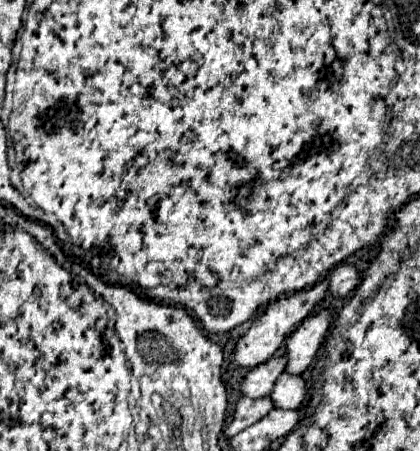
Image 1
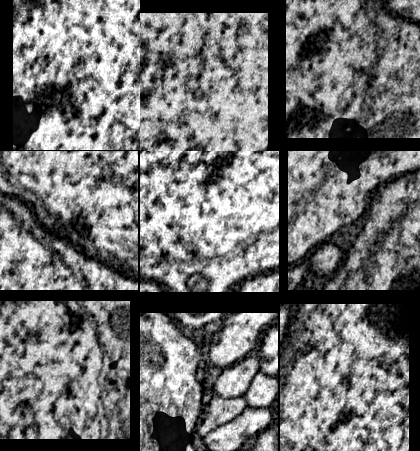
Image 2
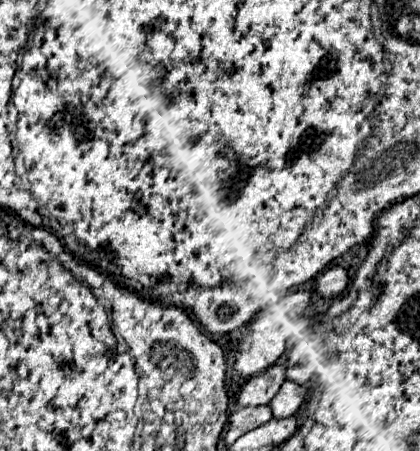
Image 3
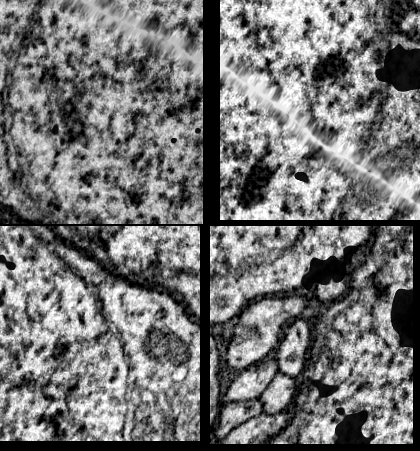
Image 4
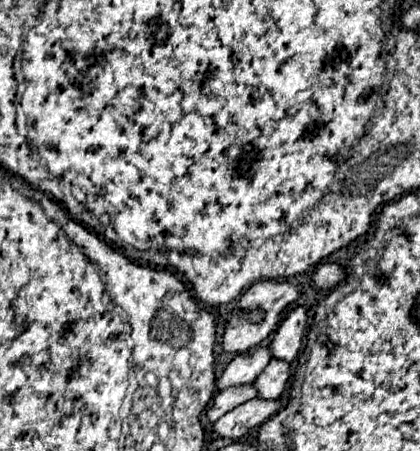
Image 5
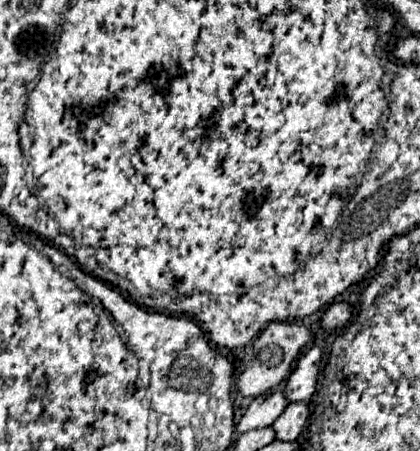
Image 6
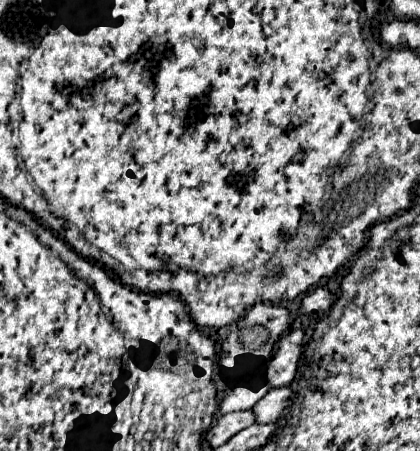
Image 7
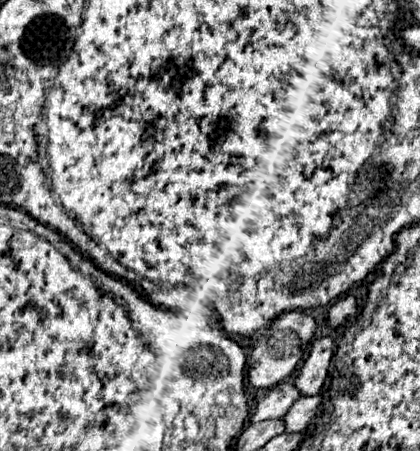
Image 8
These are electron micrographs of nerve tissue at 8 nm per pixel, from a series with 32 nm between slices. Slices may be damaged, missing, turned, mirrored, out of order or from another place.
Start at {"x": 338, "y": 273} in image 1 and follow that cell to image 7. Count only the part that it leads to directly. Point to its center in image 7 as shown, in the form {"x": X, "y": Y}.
{"x": 321, "y": 300}

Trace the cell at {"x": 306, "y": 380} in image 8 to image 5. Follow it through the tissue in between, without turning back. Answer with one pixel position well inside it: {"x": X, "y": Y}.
{"x": 286, "y": 345}

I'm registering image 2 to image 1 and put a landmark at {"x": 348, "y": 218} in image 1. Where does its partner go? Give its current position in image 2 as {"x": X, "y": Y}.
{"x": 334, "y": 194}

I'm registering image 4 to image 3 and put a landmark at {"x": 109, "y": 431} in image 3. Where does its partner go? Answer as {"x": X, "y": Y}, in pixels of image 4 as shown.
{"x": 99, "y": 419}

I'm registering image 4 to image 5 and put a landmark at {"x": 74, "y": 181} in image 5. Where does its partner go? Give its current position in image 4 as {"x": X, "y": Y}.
{"x": 68, "y": 212}

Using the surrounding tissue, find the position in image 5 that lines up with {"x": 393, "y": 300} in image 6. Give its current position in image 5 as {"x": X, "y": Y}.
{"x": 379, "y": 267}

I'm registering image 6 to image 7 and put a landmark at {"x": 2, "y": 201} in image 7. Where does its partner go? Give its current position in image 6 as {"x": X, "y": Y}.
{"x": 15, "y": 224}

